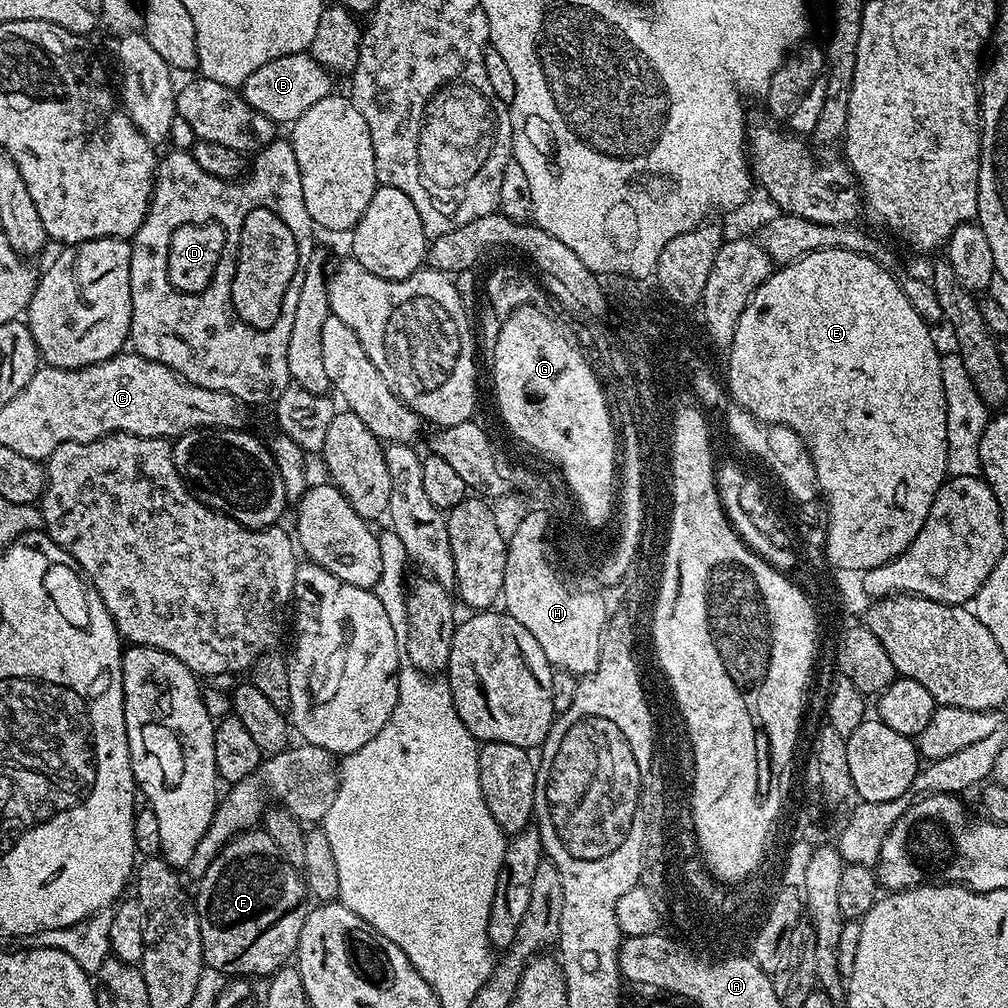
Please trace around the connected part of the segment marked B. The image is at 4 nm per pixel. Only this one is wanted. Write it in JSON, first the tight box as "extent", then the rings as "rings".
{"extent":[242,51,333,126],"rings":[[[307,51],[286,54],[282,58],[274,58],[274,62],[266,62],[266,66],[258,66],[250,78],[242,86],[242,95],[254,110],[266,114],[277,126],[291,125],[314,102],[326,98],[333,91],[329,69],[319,60],[314,59]]]}

